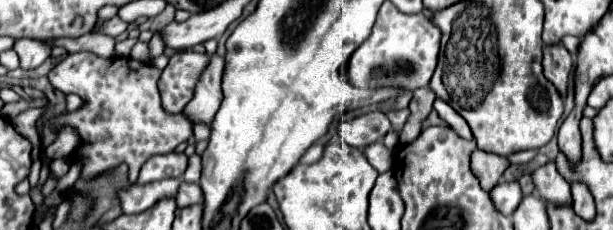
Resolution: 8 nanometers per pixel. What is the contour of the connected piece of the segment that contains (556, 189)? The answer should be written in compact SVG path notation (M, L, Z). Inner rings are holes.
M554 162L536 168L530 176L540 198L548 200L554 206L572 206L570 184L558 174Z

